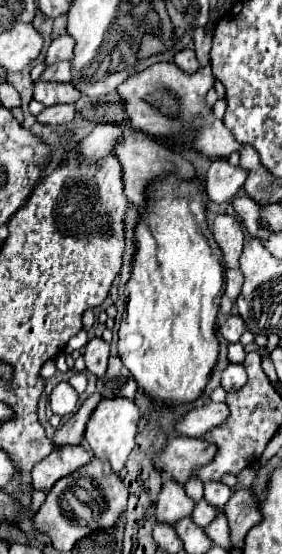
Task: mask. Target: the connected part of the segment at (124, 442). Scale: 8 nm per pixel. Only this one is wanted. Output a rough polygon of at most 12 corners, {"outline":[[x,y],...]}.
{"outline":[[101,399],[83,437],[119,473],[135,445],[139,409]]}

